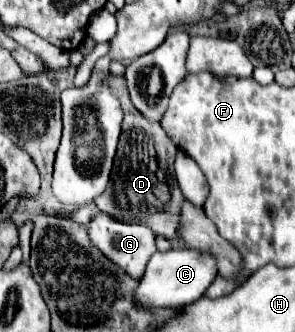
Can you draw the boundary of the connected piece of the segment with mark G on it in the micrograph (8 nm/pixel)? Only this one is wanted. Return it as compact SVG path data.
M98 212L94 216L94 220L86 226L88 230L88 236L90 236L90 242L108 258L112 260L116 266L120 266L128 276L132 278L140 278L150 256L156 252L156 246L154 246L154 232L150 232L150 228L142 226L142 224L122 224L118 220L114 220L112 216L104 214L104 212Z

